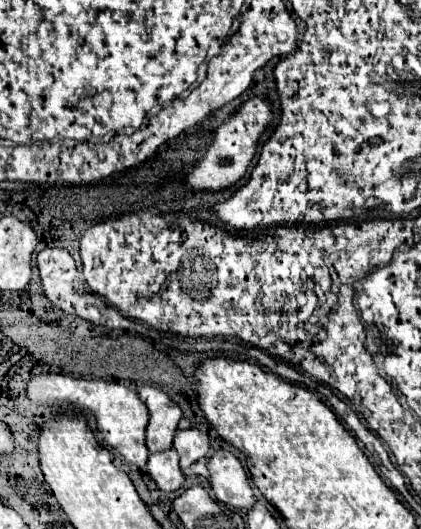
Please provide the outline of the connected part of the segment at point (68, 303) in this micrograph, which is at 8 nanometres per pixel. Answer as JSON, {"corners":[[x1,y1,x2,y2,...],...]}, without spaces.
{"corners":[[45,248,37,254,37,268,39,268,39,278,43,284,43,292,49,298,49,302,53,306,57,306,59,310,67,312,67,314,75,314,83,320,89,320,93,324,101,324,107,328,131,328,137,326,137,322,121,316,115,308,111,308,103,298,95,296,95,294,87,294,87,286,81,282,79,272,75,268,75,260,71,258,71,254,63,248]]}

